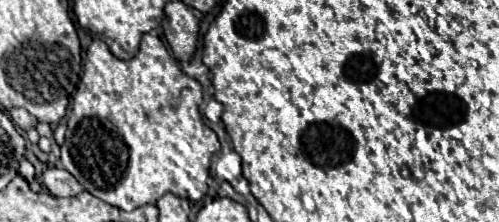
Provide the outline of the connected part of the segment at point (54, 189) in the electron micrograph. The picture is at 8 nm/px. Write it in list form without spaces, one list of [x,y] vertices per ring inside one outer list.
[[[48,168],[42,176],[42,182],[50,190],[50,194],[60,196],[60,198],[62,196],[74,196],[74,194],[84,190],[80,186],[80,182],[68,170],[58,170],[58,168]]]

